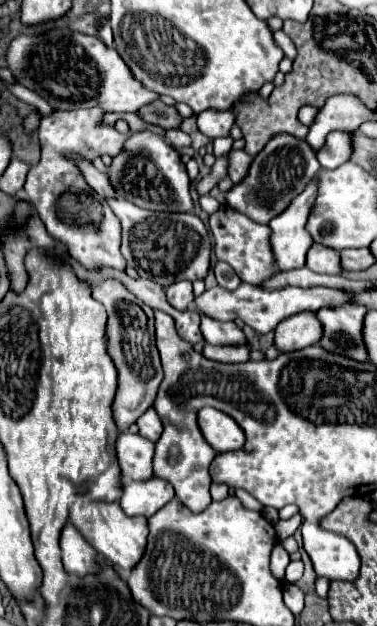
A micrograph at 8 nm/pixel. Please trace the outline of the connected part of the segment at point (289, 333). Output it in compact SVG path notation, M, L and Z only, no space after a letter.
M301 312L283 320L275 330L275 346L281 352L303 350L321 340L321 322L315 312Z

